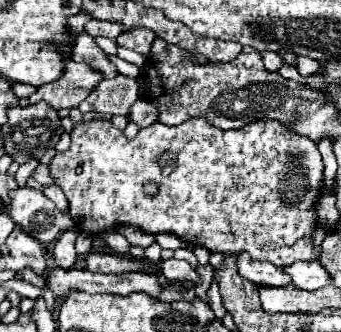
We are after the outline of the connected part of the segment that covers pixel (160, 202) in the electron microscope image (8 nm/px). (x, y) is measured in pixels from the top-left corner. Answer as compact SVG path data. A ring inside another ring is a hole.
M202 118L186 120L178 126L166 126L162 122L154 122L148 128L140 128L140 132L134 140L128 140L122 134L122 130L118 130L110 120L90 120L90 122L74 124L70 138L72 138L70 148L66 152L58 152L52 158L50 174L54 176L56 184L64 190L64 194L68 198L68 212L70 212L74 224L78 226L78 230L82 230L88 236L104 234L104 232L116 232L120 226L136 226L146 234L160 234L160 232L176 234L180 240L188 242L190 246L206 246L210 252L224 252L224 254L248 252L254 260L268 260L274 266L286 266L286 264L292 264L296 260L316 260L318 254L320 254L320 248L312 246L310 234L316 228L314 204L318 202L320 190L322 190L322 172L324 172L322 156L320 156L316 144L312 140L308 140L306 136L298 136L294 130L280 124L278 120L258 120L254 124L246 124L238 130L220 130L220 128L214 128L212 124L208 124ZM146 182L158 184L158 192L154 196L148 196L144 192Z

